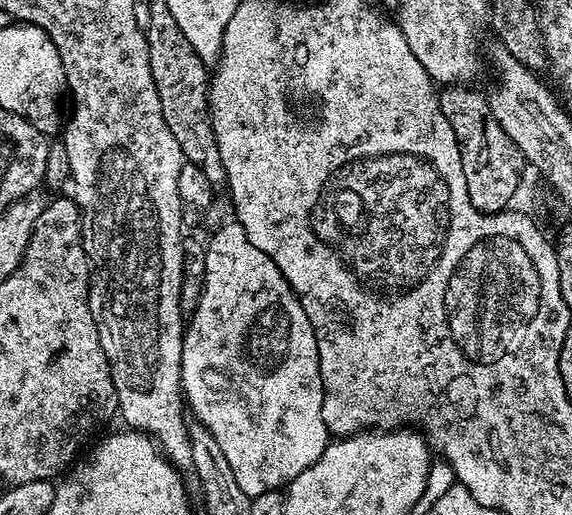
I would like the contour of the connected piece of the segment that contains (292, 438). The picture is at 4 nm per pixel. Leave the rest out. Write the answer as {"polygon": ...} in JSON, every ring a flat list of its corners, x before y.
{"polygon":[[227,220,216,230,219,231,212,236,211,242,206,243,205,280,200,302,196,310,189,315,189,321,183,331,183,351,181,352,183,396,194,421,200,422,205,428,209,428,209,432,213,432,213,440,217,440,225,460,229,460,229,468,233,468,233,476,237,476,237,484,241,484,241,492,256,498,261,496,261,492,286,487,294,478,301,476,305,468,314,464,327,447,329,435,325,428,325,420,321,416,323,381,319,367,317,336,313,332,313,324,309,324,309,316,305,316,305,310,299,298,285,280,285,276,281,276,281,268,277,268,277,264,273,264,273,260,269,260,269,256,265,256,261,248,256,248,249,241,249,236,245,236,245,228,241,228,239,222]]}

